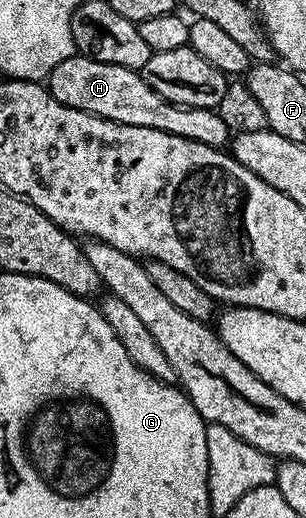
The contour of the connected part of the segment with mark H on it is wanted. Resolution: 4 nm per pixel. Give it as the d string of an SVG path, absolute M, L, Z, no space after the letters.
M85 56L69 58L52 68L48 89L52 97L60 100L60 104L85 114L95 114L98 118L106 118L109 122L156 128L160 132L184 136L200 144L219 148L225 147L232 138L232 131L214 110L172 104L164 100L164 96L152 92L139 71L116 64L104 64Z

